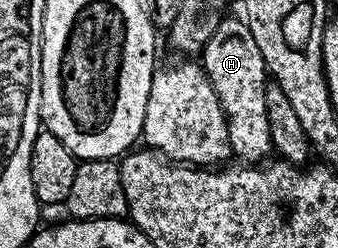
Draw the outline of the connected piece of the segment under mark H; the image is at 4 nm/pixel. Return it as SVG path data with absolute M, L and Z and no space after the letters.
M222 17L219 28L211 32L207 44L201 48L199 65L215 96L219 96L219 104L227 120L232 157L245 164L264 163L273 154L265 100L267 71L263 64L263 52L259 52L255 36L251 36L251 28L240 17Z

